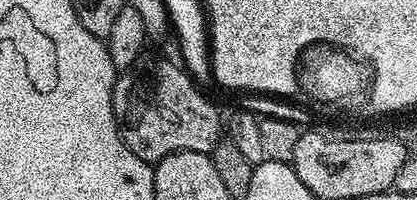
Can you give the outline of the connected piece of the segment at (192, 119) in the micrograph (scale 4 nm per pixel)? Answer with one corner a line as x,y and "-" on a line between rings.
143,54
133,68
125,69
115,79
114,117
118,123
118,133
122,141
136,154
136,158
147,162
157,162
173,152
205,152
213,153
214,147
218,145
220,133
223,131
224,120
218,117
214,104
205,96
203,89
195,83
193,77
186,71
181,63
173,64
170,60
161,60
158,56

